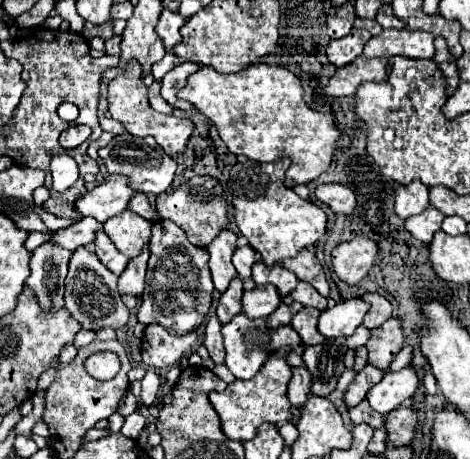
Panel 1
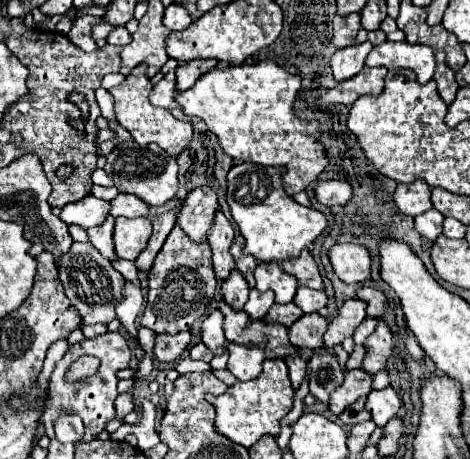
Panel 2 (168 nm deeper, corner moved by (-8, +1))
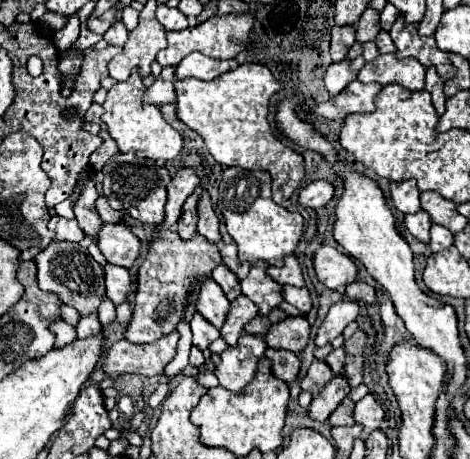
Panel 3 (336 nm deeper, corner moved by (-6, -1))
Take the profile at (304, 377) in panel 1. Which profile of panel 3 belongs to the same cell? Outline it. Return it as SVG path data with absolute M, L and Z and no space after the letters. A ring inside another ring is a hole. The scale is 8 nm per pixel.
M266 348L266 356L272 360L272 372L284 382L294 382L300 372L300 360L294 352L288 350L276 350L276 348Z

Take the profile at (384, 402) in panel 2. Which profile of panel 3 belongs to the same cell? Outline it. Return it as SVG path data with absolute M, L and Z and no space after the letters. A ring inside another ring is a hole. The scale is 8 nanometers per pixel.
M368 394L368 396L364 396L356 404L356 408L354 408L354 420L364 426L360 438L366 440L374 430L380 428L382 420L384 420L384 408L380 406L380 402L372 394Z

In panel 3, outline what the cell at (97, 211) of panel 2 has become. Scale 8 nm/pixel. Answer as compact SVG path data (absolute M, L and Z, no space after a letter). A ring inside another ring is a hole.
M52 216L48 222L48 228L56 232L54 240L68 240L68 242L80 242L82 240L82 228L78 226L78 220Z

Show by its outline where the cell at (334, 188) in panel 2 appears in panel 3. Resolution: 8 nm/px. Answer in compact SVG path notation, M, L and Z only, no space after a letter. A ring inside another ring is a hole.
M318 180L318 182L312 182L312 184L308 184L308 186L304 186L304 188L300 190L298 202L300 202L302 206L320 208L320 206L326 206L332 198L334 198L334 186L332 186L330 182Z

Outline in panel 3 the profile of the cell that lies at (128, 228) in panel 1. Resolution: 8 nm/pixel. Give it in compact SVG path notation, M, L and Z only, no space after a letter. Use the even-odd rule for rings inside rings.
M104 224L98 238L98 248L110 264L130 268L136 262L142 242L128 224Z

